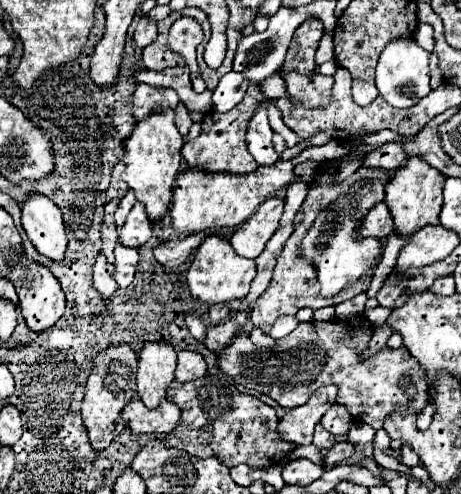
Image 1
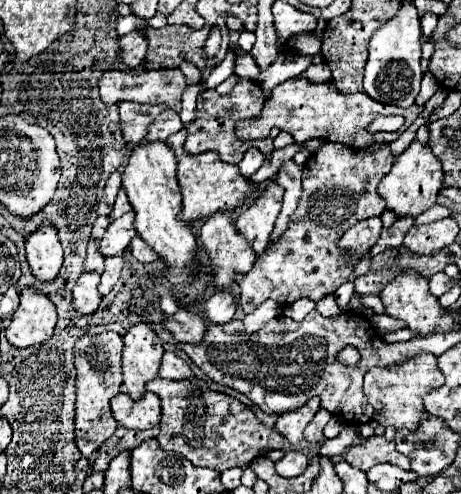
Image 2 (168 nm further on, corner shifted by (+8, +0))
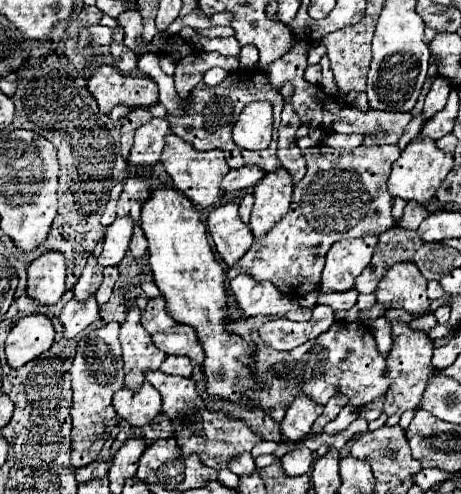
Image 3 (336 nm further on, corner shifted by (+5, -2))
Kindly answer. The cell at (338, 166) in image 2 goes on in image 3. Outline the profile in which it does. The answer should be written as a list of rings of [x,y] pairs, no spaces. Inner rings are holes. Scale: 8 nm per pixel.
[[[317,144],[305,150],[307,174],[297,182],[291,208],[263,238],[255,238],[247,254],[231,268],[229,278],[237,274],[251,274],[255,280],[271,280],[279,292],[301,298],[317,290],[325,254],[333,242],[345,236],[381,234],[399,224],[407,230],[417,230],[421,220],[429,216],[425,206],[409,202],[405,214],[395,220],[391,216],[393,198],[387,192],[387,178],[391,164],[399,158],[397,146],[359,146],[355,150],[335,150],[327,144]]]

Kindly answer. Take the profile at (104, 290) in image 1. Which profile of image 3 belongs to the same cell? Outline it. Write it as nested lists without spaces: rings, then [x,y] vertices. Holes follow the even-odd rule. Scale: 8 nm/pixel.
[[[93,296],[91,300],[87,300],[87,304],[77,304],[77,300],[69,300],[59,314],[59,322],[65,328],[65,338],[67,340],[75,338],[97,318],[97,314],[99,314],[99,308]]]

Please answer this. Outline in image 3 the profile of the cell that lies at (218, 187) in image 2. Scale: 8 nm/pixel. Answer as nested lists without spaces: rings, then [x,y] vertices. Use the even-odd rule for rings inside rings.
[[[175,134],[165,136],[165,148],[161,154],[161,162],[165,166],[165,172],[171,176],[173,184],[177,190],[181,190],[195,206],[209,208],[221,200],[221,190],[219,184],[223,176],[229,172],[229,166],[225,162],[225,154],[221,150],[209,150],[209,152],[199,152],[185,140],[181,140]]]

